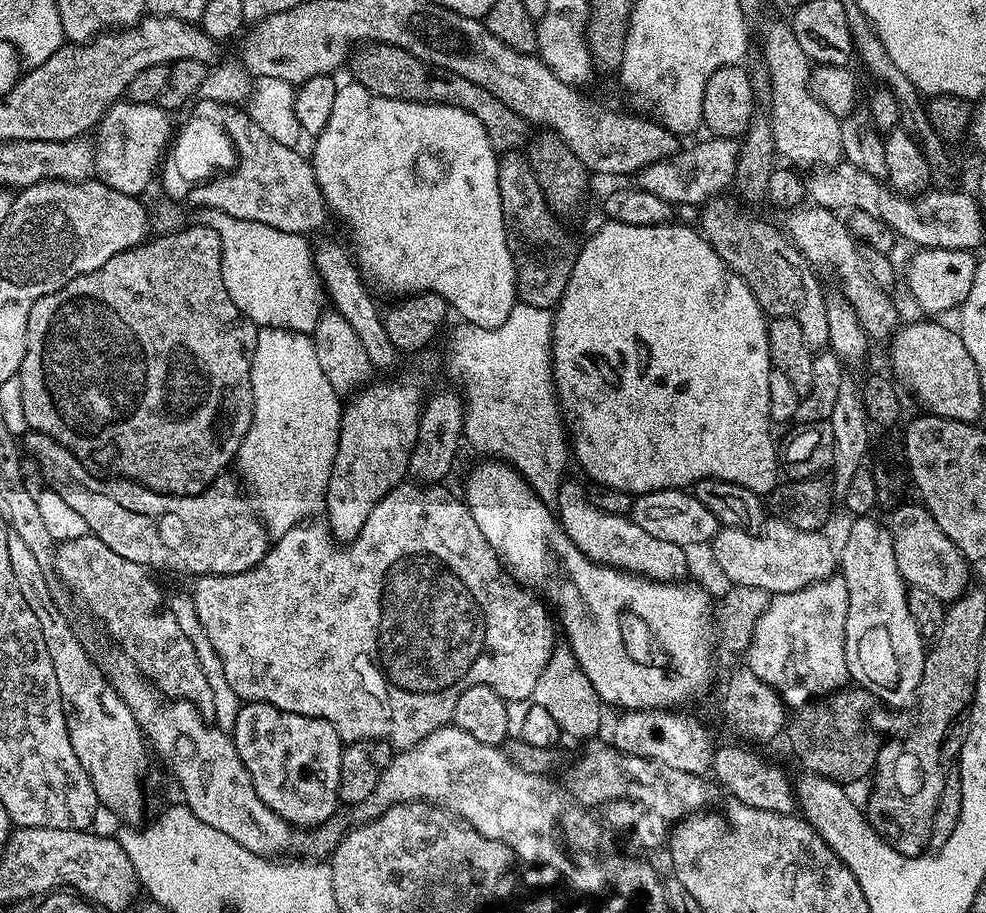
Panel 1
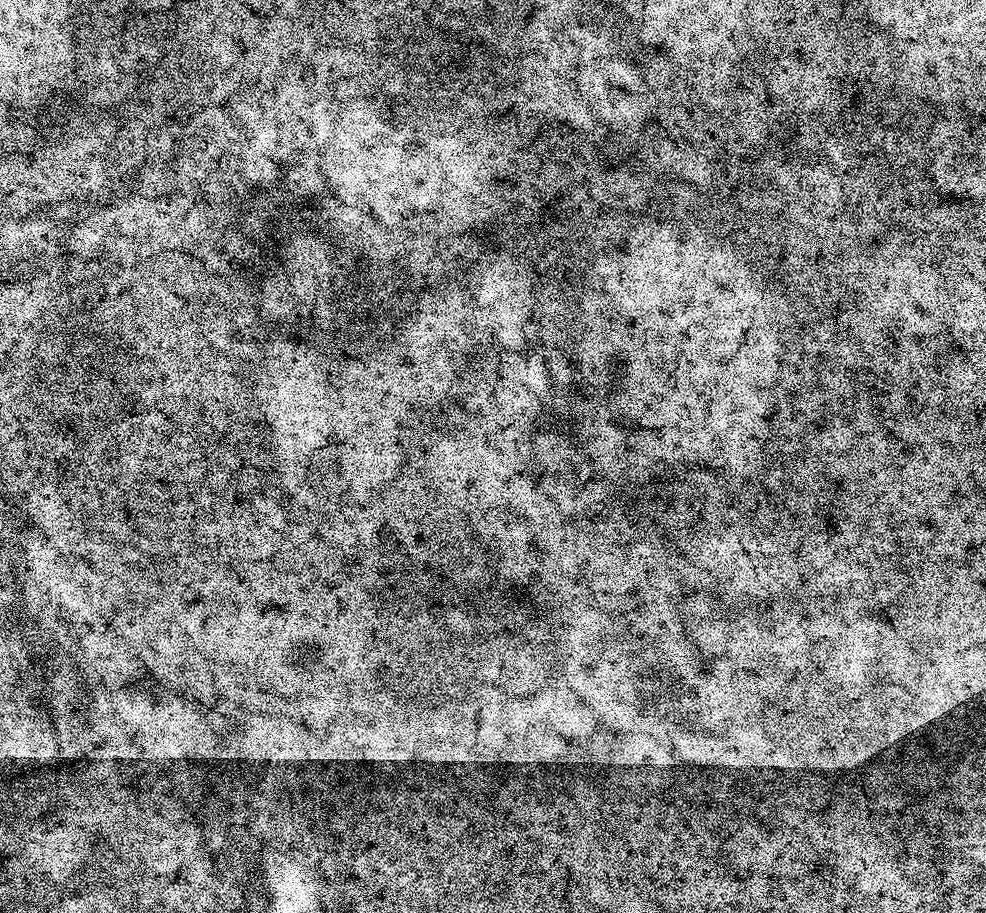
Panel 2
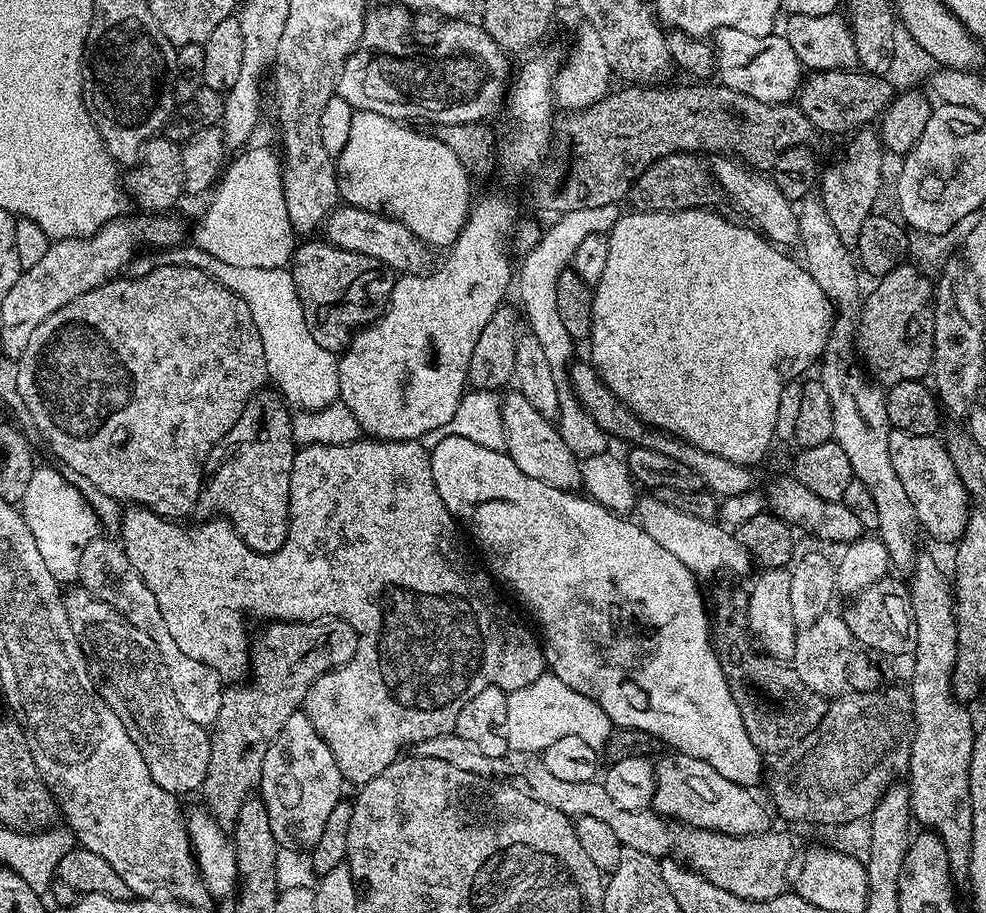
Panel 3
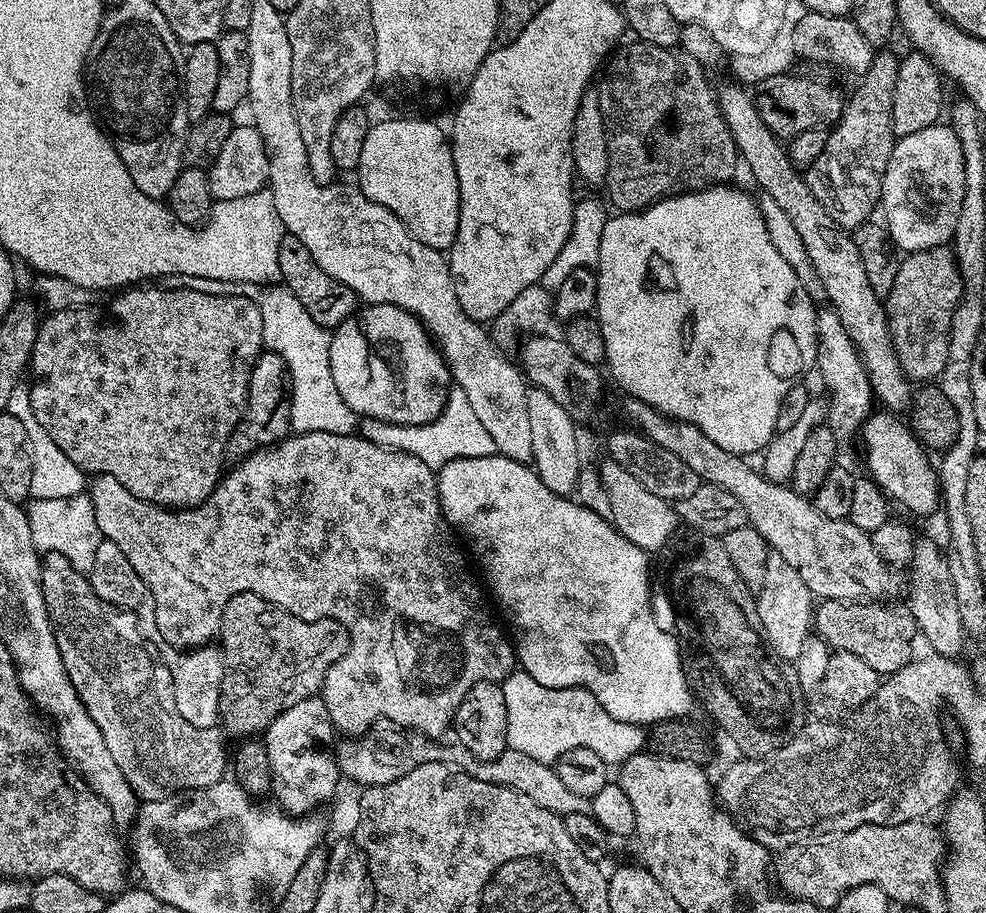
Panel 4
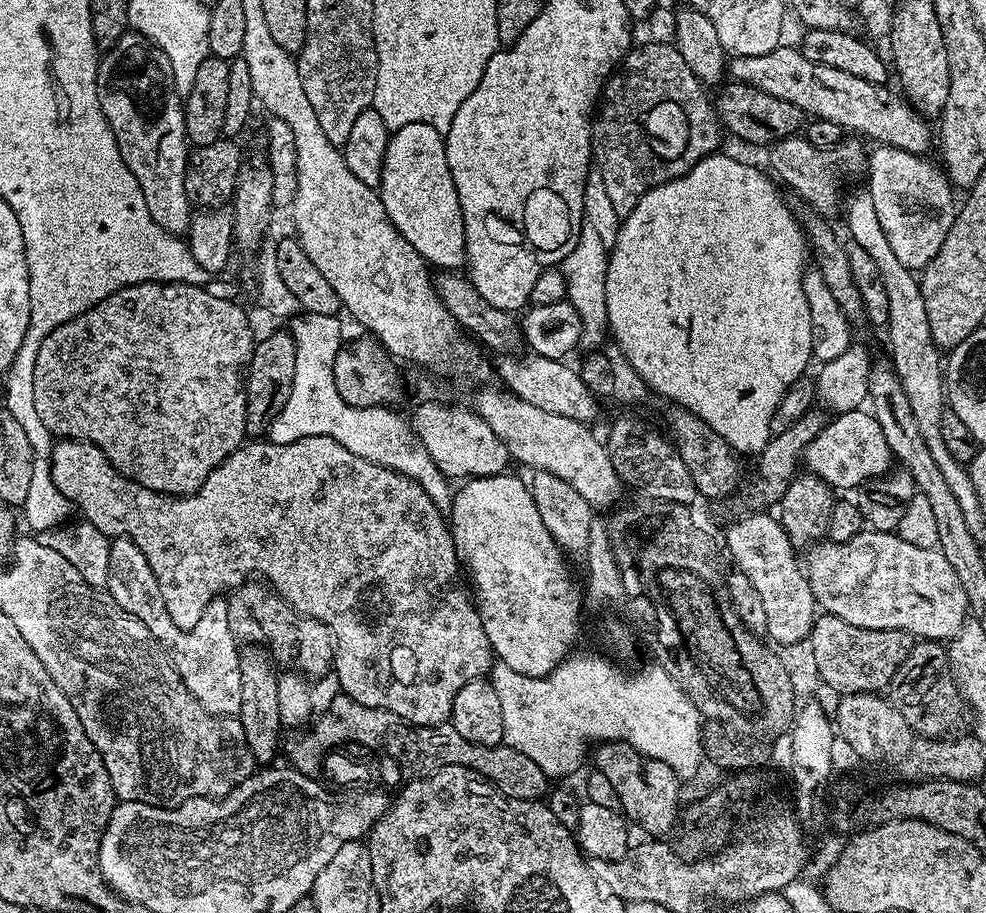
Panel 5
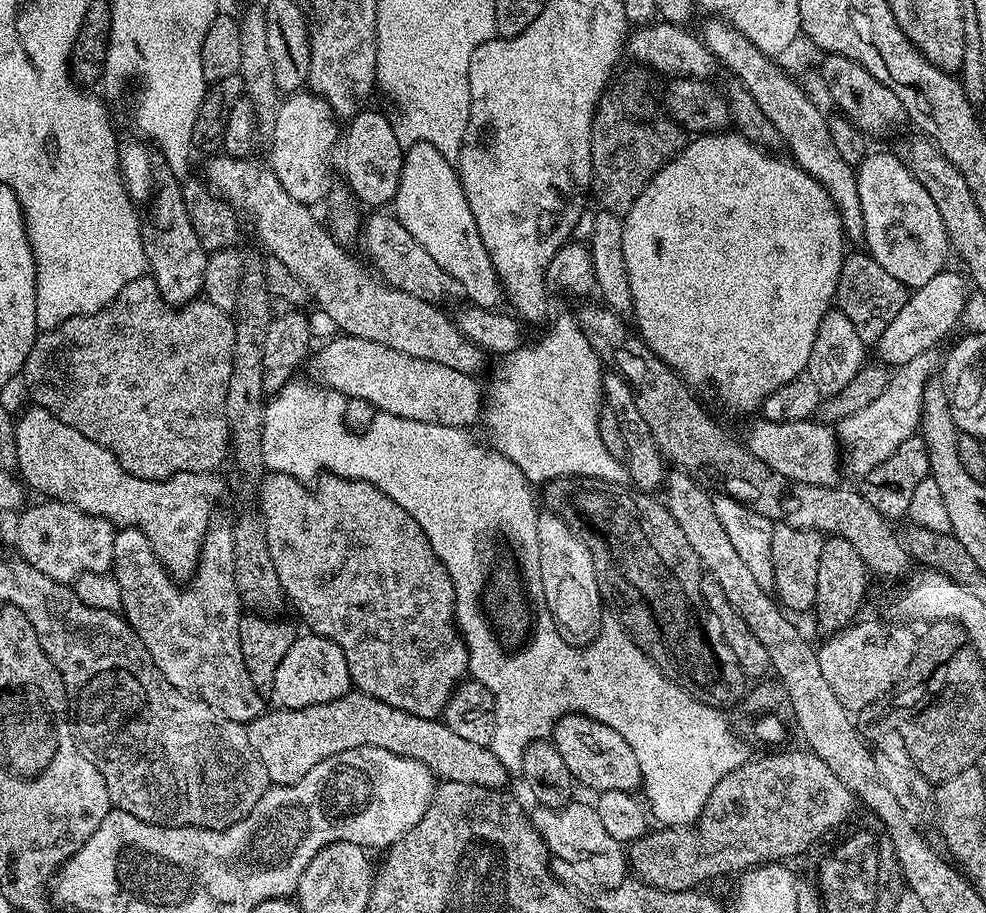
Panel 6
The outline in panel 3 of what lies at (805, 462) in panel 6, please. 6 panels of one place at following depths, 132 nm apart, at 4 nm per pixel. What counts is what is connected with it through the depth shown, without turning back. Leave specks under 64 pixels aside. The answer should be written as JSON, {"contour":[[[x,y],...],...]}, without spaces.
{"contour":[[[892,430],[888,438],[890,464],[910,498],[910,506],[914,506],[917,525],[934,539],[955,545],[966,530],[970,497],[958,478],[958,470],[954,470],[954,462],[950,462],[950,454],[935,435],[919,436]]]}

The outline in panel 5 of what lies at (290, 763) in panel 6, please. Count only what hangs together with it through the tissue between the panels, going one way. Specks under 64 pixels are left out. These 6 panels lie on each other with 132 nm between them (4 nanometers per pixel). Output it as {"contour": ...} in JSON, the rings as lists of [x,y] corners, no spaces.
{"contour":[[[343,694],[336,696],[328,709],[301,732],[304,733],[297,740],[288,744],[288,756],[293,764],[291,767],[300,774],[312,774],[315,768],[317,771],[324,756],[341,746],[363,746],[368,750],[383,752],[404,778],[429,776],[431,772],[437,772],[446,766],[462,766],[483,776],[499,792],[510,798],[543,801],[550,791],[550,777],[544,773],[542,766],[538,766],[538,762],[531,758],[526,758],[526,754],[518,754],[518,750],[508,744],[495,744],[491,748],[466,742],[466,738],[462,738],[462,734],[458,734],[451,723],[437,724],[434,728],[409,724],[393,712],[384,708],[362,706],[362,702],[354,702]]]}

